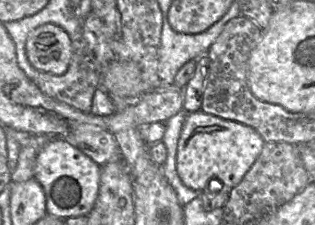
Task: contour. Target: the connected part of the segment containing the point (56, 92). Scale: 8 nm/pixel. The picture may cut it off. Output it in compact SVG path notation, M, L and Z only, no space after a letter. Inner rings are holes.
M81 22L81 32L77 33L76 39L72 41L72 58L67 71L62 75L54 75L42 71L36 70L36 85L39 89L47 96L70 105L84 113L91 111L93 96L97 88L102 87L102 65L96 59L94 53L90 49L88 43L82 35L82 22Z

